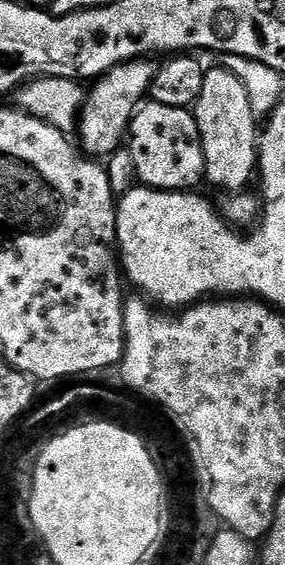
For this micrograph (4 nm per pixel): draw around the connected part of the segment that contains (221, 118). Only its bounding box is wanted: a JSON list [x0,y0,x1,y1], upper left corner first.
[194,67,258,194]

